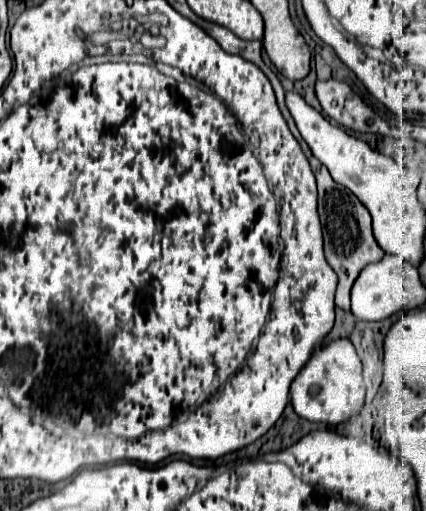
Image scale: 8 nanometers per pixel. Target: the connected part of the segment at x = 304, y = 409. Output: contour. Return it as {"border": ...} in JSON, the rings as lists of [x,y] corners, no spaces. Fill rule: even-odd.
{"border":[[[347,338],[335,340],[319,352],[313,352],[291,386],[291,402],[295,412],[309,422],[327,424],[341,424],[351,416],[357,416],[365,406],[365,382],[361,368],[361,360]]]}

